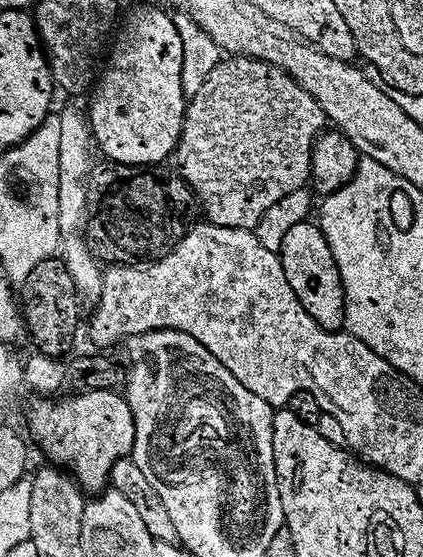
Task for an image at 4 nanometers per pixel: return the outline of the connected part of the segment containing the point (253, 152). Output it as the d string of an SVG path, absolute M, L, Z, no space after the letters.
M230 58L218 69L216 79L212 87L201 97L199 104L191 103L186 118L186 129L182 132L182 143L180 145L180 157L182 156L182 169L180 175L194 190L195 197L206 207L209 223L217 224L220 228L245 228L247 230L257 229L258 223L265 220L268 213L276 205L282 203L290 196L301 193L305 184L309 185L314 171L314 149L318 147L320 137L327 131L328 121L326 111L304 90L304 86L296 83L284 70L272 66L263 60L247 60L245 58Z

